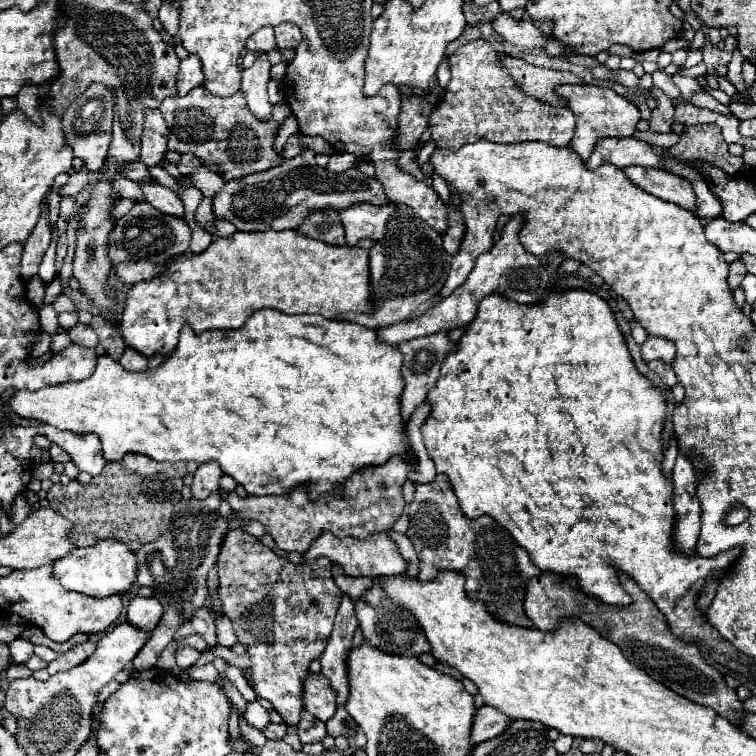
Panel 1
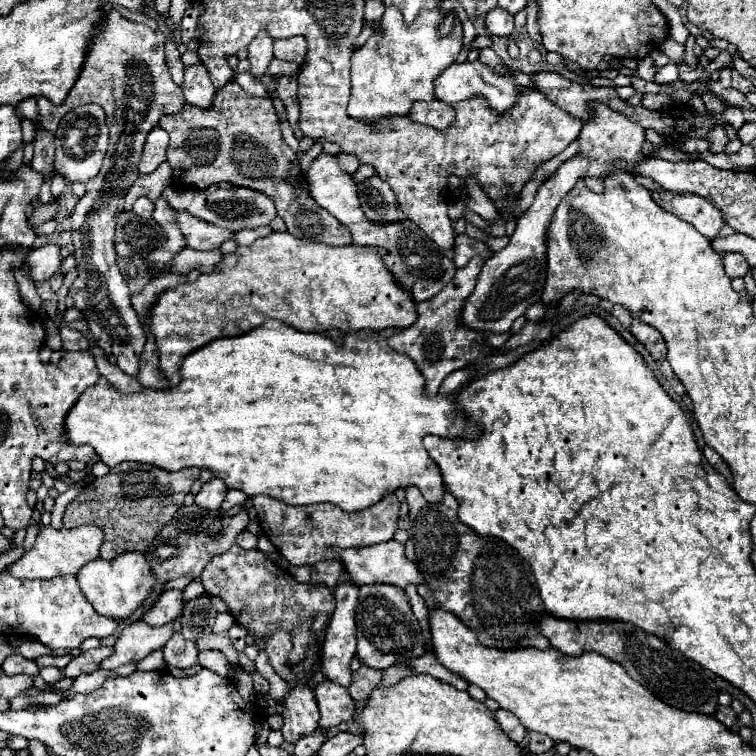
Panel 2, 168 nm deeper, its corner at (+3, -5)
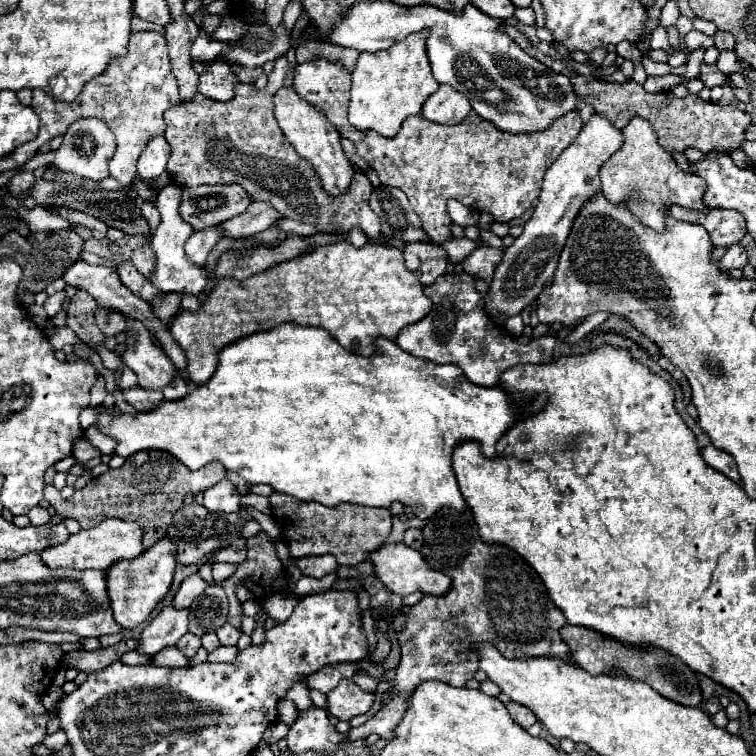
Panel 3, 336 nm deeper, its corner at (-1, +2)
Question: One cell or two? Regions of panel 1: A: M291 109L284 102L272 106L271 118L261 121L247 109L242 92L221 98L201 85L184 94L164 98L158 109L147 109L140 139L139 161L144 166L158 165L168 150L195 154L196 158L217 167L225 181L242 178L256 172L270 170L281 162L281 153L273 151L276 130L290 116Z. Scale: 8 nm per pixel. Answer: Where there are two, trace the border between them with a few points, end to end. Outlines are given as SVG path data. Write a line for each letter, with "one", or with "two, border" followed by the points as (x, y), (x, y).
A: two, border (158, 109), (166, 125), (166, 146), (168, 149)

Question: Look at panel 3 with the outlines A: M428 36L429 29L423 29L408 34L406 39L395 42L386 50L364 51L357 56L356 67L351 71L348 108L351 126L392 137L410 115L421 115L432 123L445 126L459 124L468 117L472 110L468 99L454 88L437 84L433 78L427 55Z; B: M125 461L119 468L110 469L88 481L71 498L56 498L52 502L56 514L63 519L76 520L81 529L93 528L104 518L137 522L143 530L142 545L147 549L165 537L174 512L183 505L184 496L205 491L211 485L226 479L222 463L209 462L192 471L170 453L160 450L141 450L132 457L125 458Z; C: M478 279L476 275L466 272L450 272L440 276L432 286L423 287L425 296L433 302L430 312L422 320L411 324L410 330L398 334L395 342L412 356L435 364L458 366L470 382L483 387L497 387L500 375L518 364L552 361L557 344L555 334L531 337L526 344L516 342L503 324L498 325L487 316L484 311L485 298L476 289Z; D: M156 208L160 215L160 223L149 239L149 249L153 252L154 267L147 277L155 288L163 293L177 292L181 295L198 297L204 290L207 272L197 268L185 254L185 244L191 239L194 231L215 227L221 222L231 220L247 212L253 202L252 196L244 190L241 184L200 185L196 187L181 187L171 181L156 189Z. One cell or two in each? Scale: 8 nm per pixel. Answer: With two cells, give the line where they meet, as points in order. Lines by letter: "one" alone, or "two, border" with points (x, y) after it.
A: two, border (439, 85), (423, 102), (420, 110), (421, 114)
B: one
C: one
D: two, border (183, 187), (180, 193), (180, 212), (195, 230)

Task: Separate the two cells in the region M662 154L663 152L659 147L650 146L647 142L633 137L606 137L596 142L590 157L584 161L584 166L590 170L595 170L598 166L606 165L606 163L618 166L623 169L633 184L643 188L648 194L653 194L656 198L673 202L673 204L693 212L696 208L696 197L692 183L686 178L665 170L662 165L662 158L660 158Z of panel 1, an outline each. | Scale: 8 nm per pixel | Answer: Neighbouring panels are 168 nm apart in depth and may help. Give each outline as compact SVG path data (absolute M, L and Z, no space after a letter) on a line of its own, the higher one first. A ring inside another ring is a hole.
M606 137L596 142L590 157L584 161L584 166L590 170L606 163L622 169L633 165L664 168L660 158L662 154L659 147L650 146L633 137Z
M633 165L623 168L623 172L633 184L643 188L648 194L653 194L656 198L673 202L692 212L696 208L692 183L686 178L658 167Z

